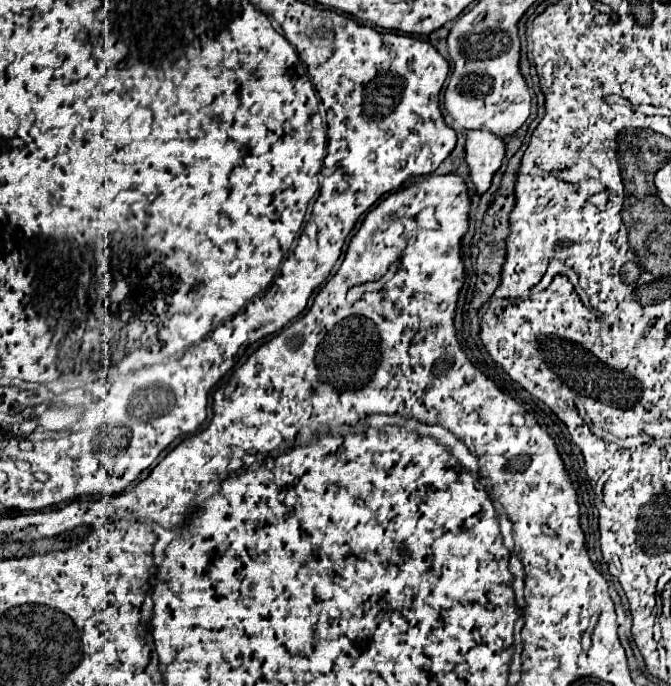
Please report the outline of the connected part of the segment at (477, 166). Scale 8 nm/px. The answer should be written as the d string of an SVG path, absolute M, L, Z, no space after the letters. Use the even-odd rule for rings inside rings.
M466 130L466 133L465 160L469 166L469 178L475 192L483 194L491 186L491 178L503 162L505 144L499 136L489 132Z

